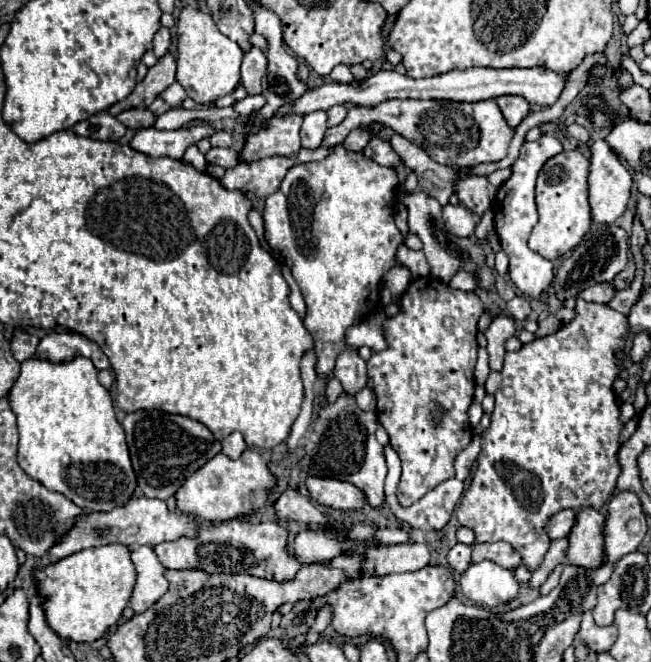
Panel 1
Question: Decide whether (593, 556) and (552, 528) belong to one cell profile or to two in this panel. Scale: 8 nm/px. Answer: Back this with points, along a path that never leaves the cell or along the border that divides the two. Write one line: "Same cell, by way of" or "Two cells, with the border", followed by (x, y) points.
Two cells, with the border (568, 537), (571, 534), (573, 527), (576, 525), (576, 516), (578, 510)

